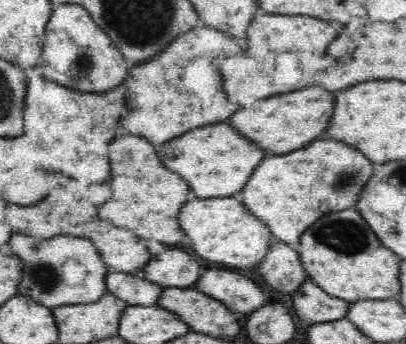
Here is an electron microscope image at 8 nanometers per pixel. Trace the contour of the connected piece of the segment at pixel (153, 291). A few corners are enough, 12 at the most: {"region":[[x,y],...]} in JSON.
{"region":[[108,272],[109,293],[155,305],[163,290],[139,273]]}

